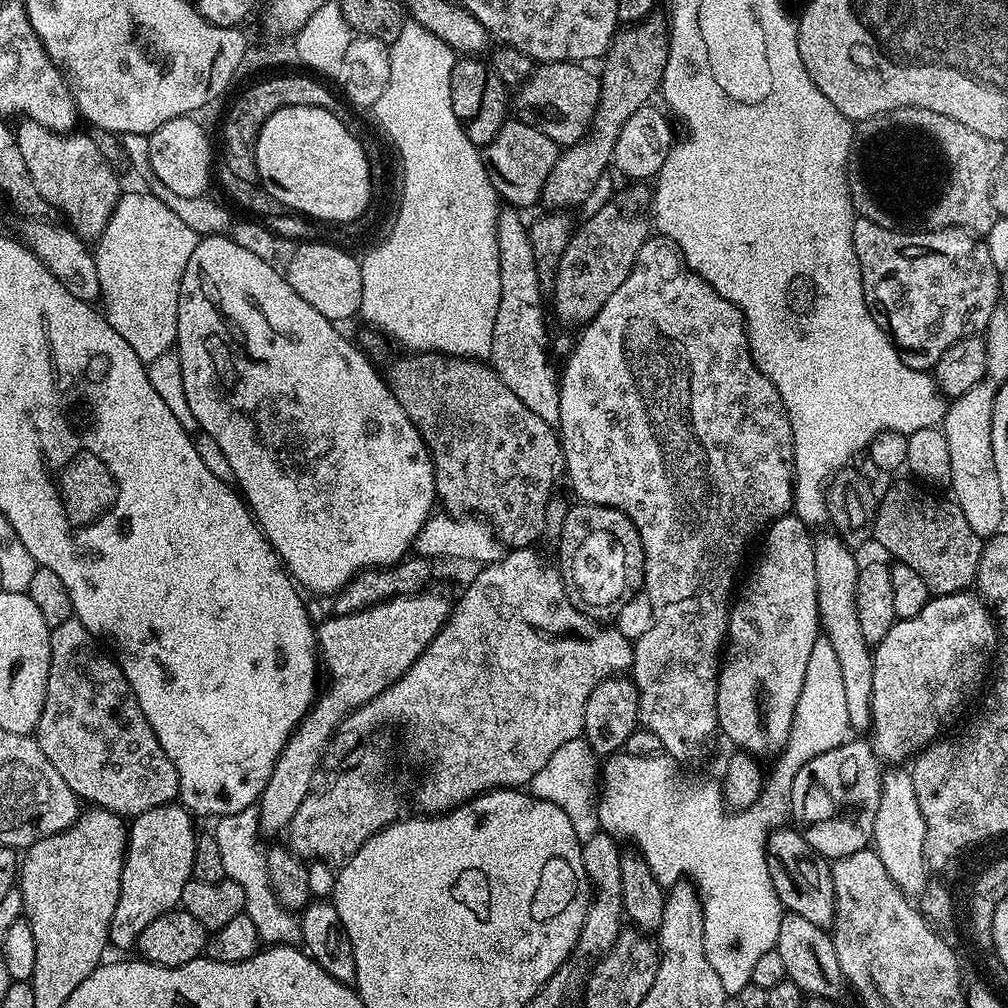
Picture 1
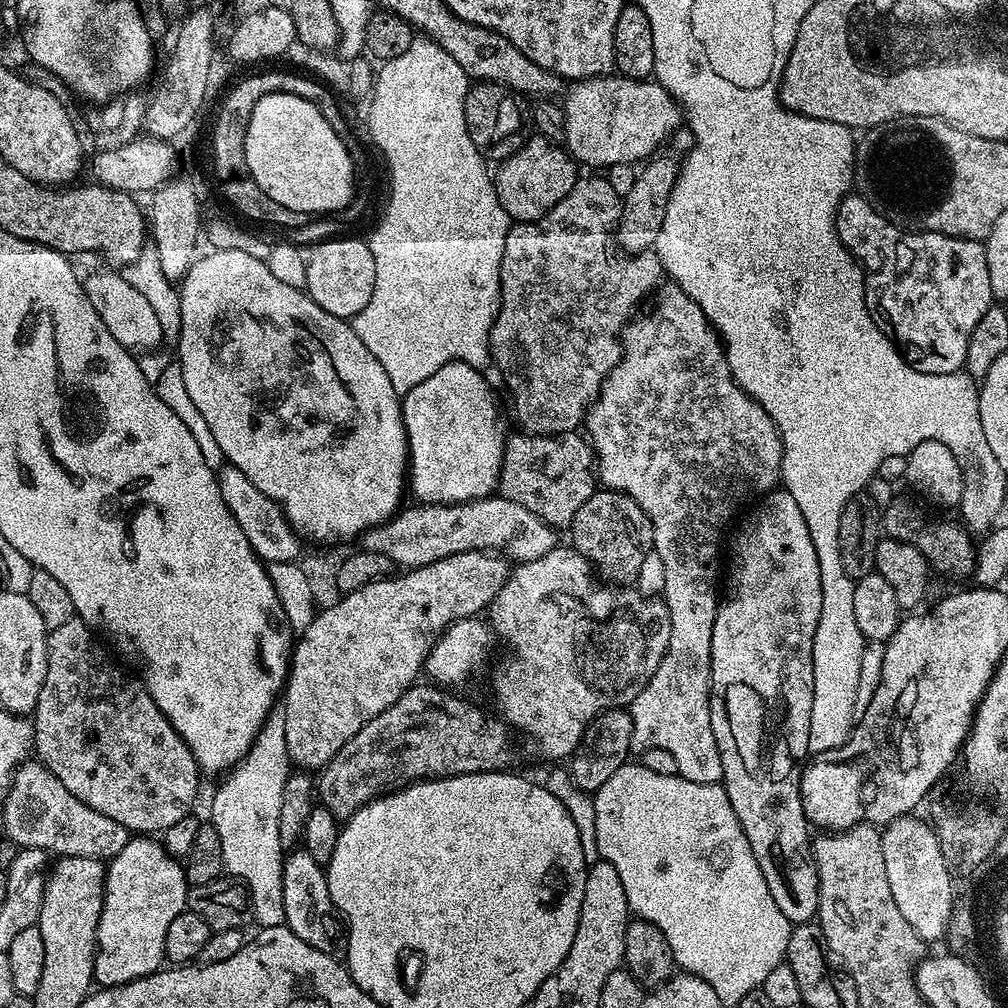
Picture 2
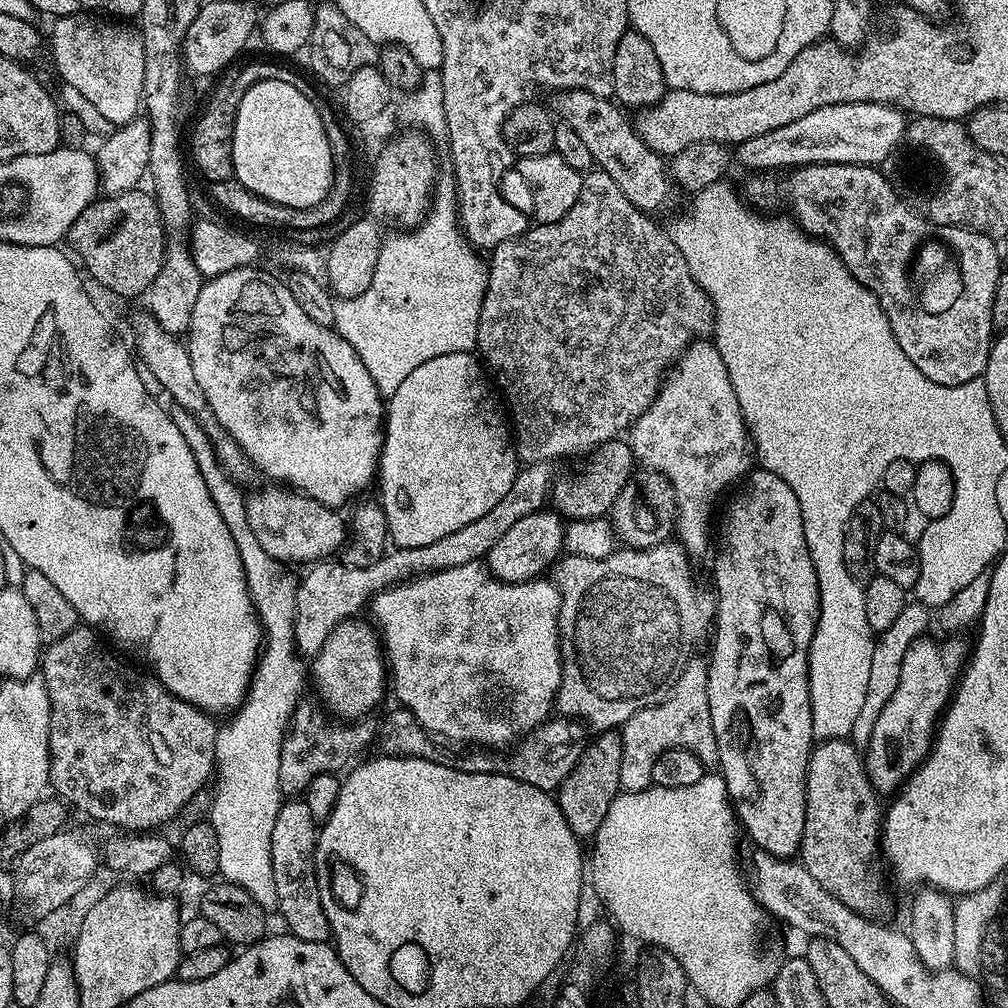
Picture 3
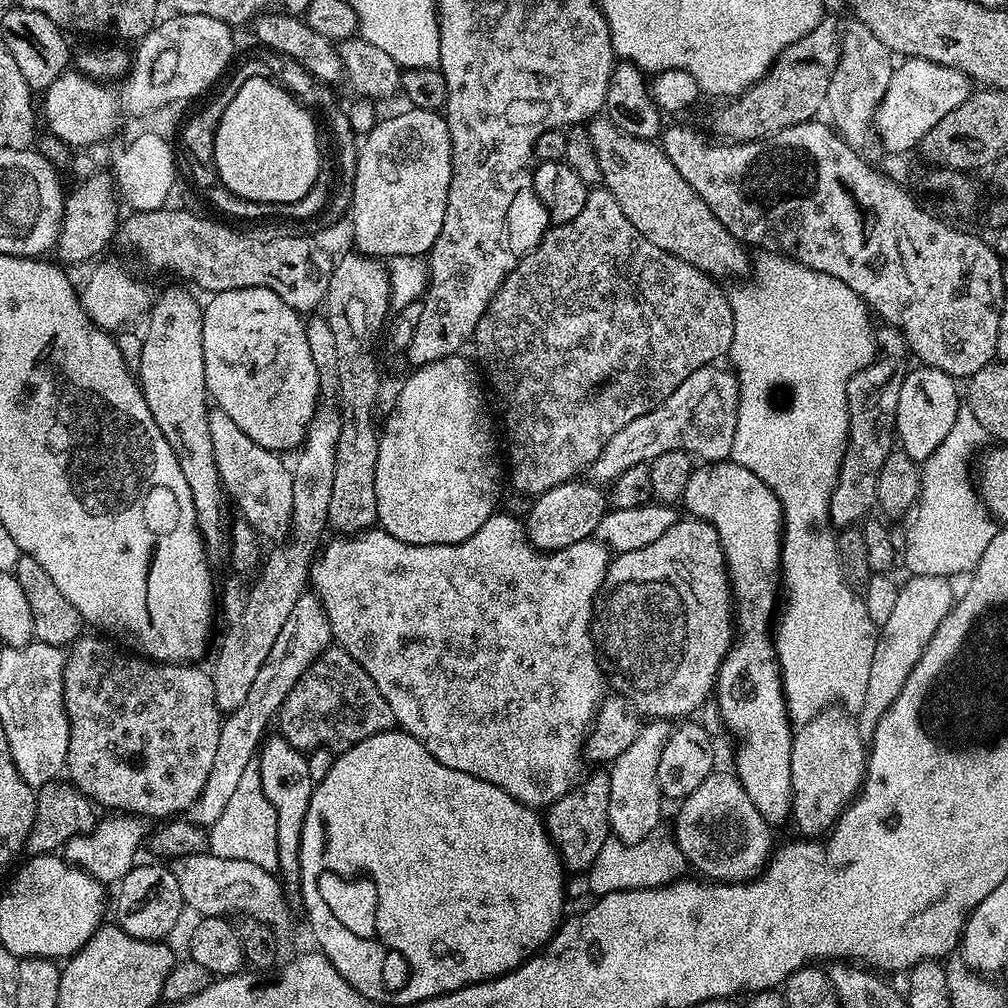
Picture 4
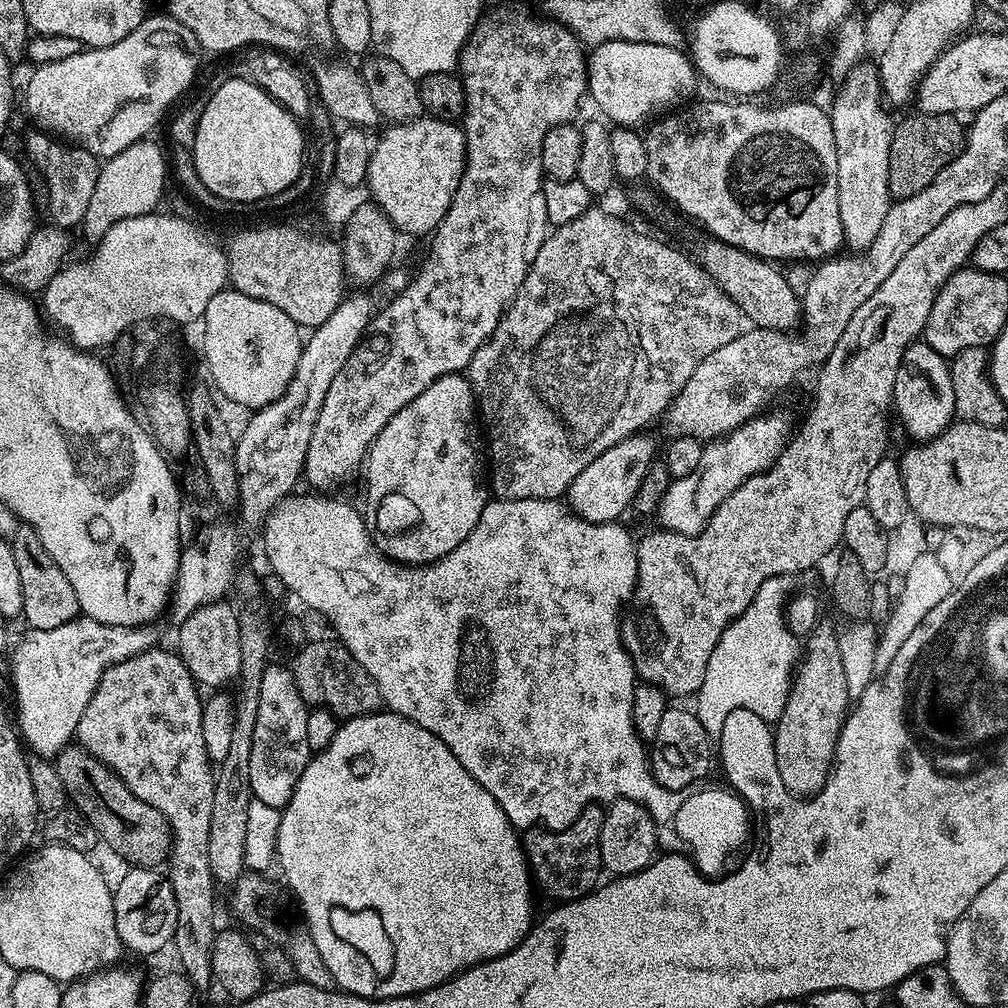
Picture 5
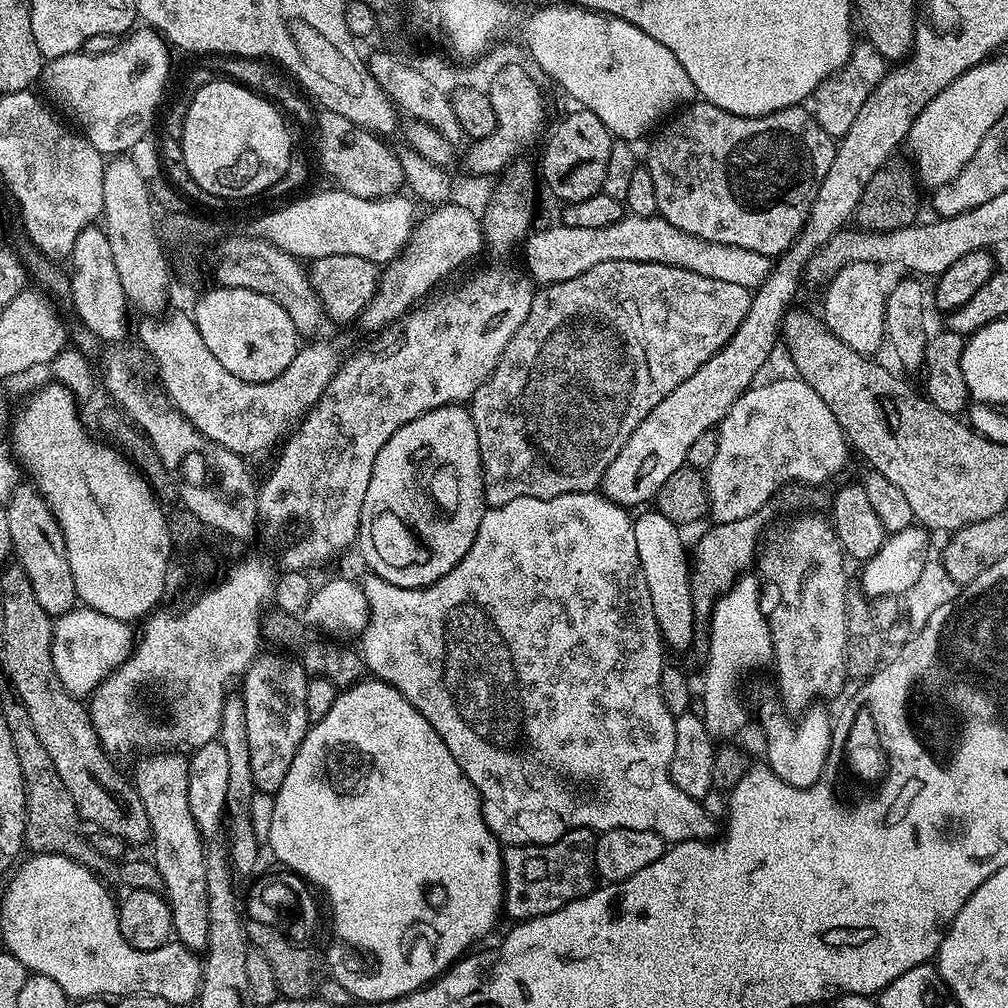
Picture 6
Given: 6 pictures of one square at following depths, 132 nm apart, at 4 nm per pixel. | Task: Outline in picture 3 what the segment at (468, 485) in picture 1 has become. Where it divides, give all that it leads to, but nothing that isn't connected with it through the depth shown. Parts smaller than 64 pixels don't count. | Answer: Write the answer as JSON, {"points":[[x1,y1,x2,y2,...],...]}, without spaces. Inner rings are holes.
{"points":[[623,439,610,440,600,445,598,455,601,460,589,472,580,477,568,476,565,480,557,479,550,493,550,504,561,517,573,520,598,520,607,517,614,506,614,498,622,494,622,486,634,474,634,457,632,449]]}

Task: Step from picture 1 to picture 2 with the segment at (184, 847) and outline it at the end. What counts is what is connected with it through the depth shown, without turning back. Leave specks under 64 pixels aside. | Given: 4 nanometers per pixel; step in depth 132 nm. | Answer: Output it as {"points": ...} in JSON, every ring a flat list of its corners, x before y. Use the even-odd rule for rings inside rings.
{"points":[[148,834,133,835,126,842,126,846,122,846,122,850,118,850,118,854,107,861,104,901,96,935,94,980,97,985,113,988,161,971,166,960,166,930,170,930,170,922,174,922,174,918,178,918,178,914,185,911,189,887,188,878,184,875,184,864,169,854,159,839]]}

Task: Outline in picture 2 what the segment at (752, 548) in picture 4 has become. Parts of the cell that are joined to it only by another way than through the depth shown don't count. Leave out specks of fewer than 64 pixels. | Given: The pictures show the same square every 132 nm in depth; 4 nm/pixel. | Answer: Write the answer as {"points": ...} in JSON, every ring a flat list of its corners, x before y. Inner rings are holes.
{"points":[[782,486,759,497,756,512,752,512,744,520,740,533,736,536,736,545,732,548,732,577,728,580,728,589,723,589,714,618,714,634,712,635,712,693,710,694,710,726,714,730,714,738,718,742,718,754,722,754,723,788,729,796,730,806,734,808,738,822,745,831,746,838,752,847,754,858,762,870,762,878,766,878,766,887,778,905,778,910,786,914,793,925,811,921,816,916,820,895,818,894,818,870,816,859,812,856,813,837,808,836,810,825,802,810,800,797,800,776,809,759,808,743,810,742,810,706,814,706,814,634,818,630,818,618,822,614,822,582,818,574,818,554,814,554,814,542,810,542,810,530,806,526,806,518,802,518,802,510,798,510,798,502]]}

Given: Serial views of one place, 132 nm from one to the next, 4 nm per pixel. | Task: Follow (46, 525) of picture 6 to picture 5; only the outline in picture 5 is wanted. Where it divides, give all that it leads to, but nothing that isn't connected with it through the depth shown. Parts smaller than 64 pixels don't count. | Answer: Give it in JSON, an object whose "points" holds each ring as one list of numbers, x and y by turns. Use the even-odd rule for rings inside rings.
{"points":[[21,526,12,536,10,543,22,581,23,623,26,622,25,625,34,630,55,630,57,626,66,626,66,622,81,615,78,594,74,594,74,586,70,586,70,578,66,578,66,574,62,574,61,568,58,567,58,562,50,558,49,551,35,530]]}

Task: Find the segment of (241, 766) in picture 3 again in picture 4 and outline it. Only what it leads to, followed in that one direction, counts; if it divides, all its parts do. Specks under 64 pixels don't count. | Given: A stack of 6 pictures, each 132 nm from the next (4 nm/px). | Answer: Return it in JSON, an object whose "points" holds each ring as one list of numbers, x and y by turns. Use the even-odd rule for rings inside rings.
{"points":[[255,766,242,774,230,803,226,805,226,810,222,810,222,818,210,825,208,847,218,858,238,858,238,862,254,862,254,866,262,866,262,870,267,872,277,871,278,814,274,814,270,798,262,794,262,782]]}

